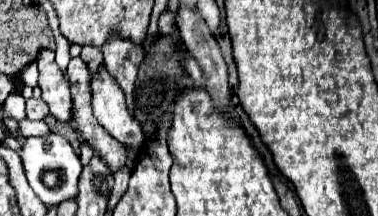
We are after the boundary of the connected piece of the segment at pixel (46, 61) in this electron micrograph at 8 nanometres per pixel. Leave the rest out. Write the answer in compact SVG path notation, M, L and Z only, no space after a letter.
M42 49L38 53L36 63L40 69L38 85L42 89L42 99L50 107L50 115L54 115L58 121L70 121L72 119L70 85L54 61L54 51Z

